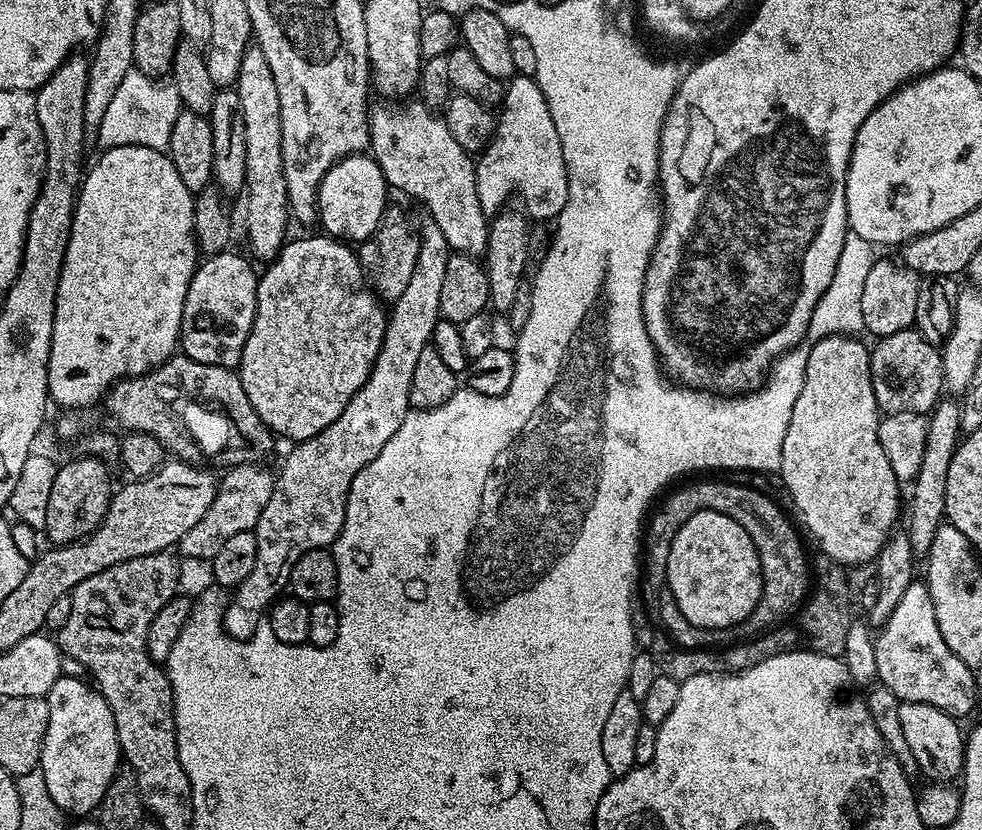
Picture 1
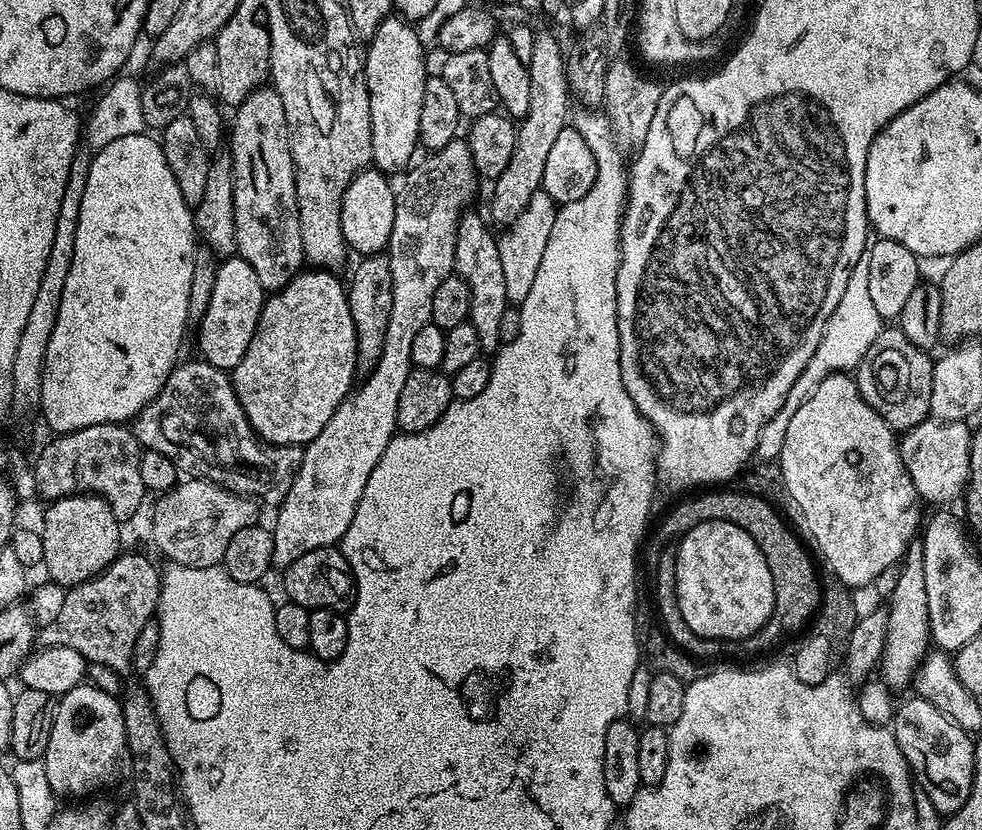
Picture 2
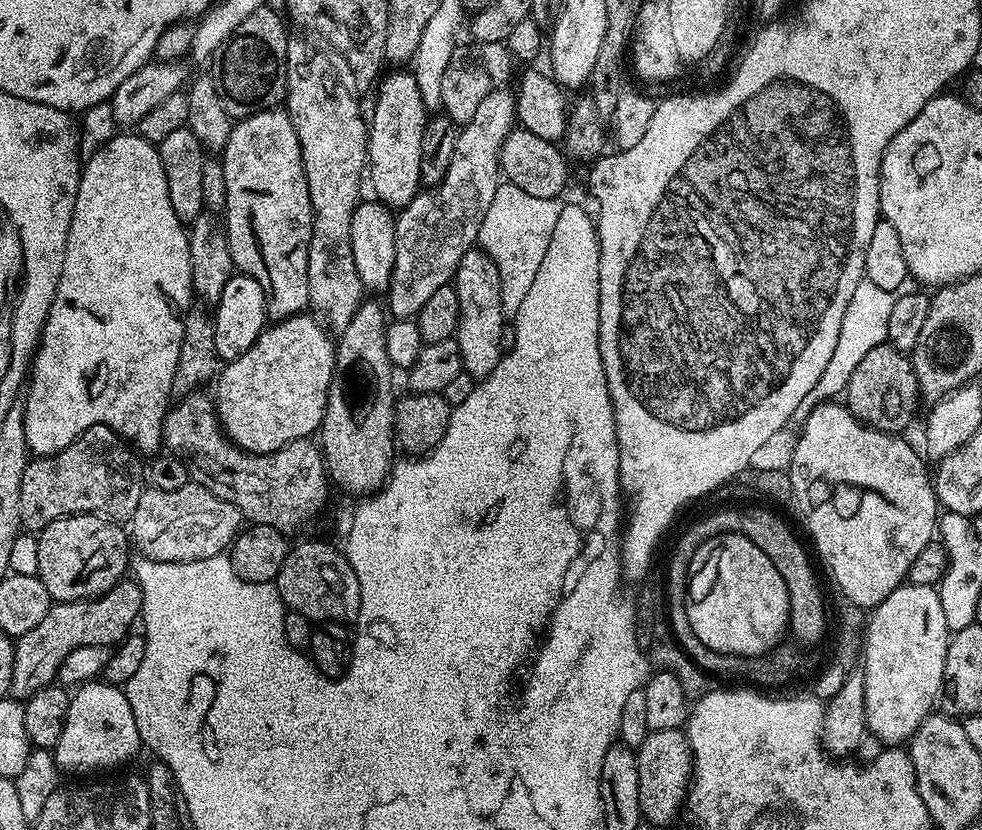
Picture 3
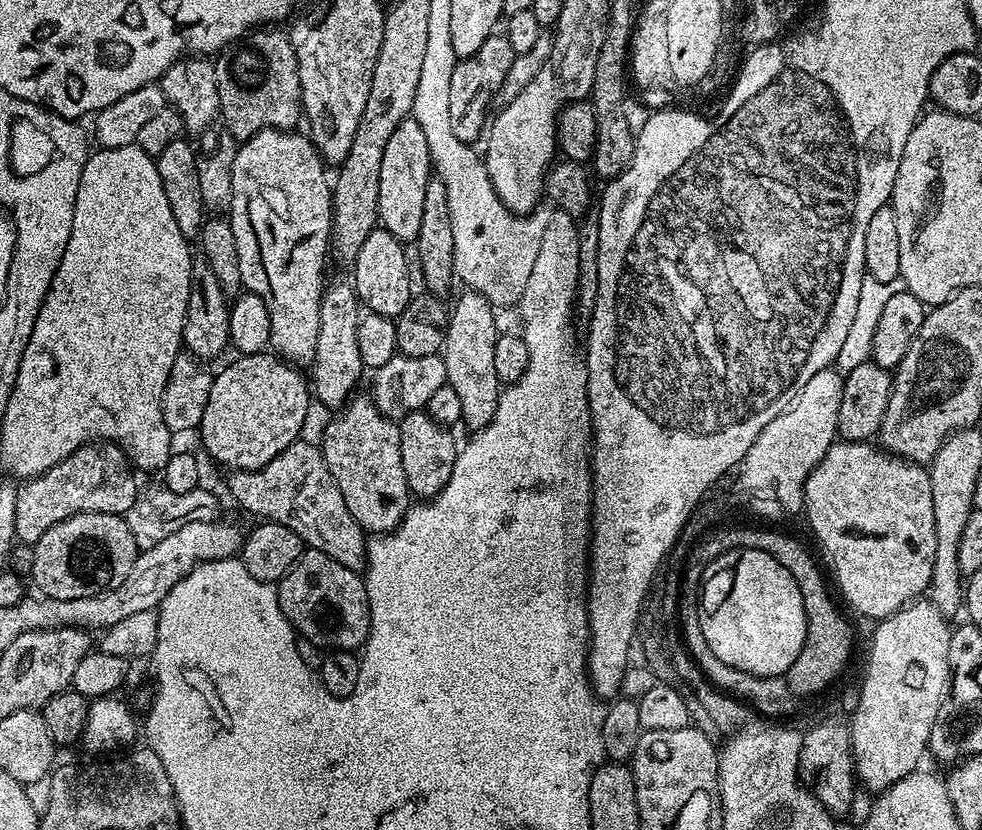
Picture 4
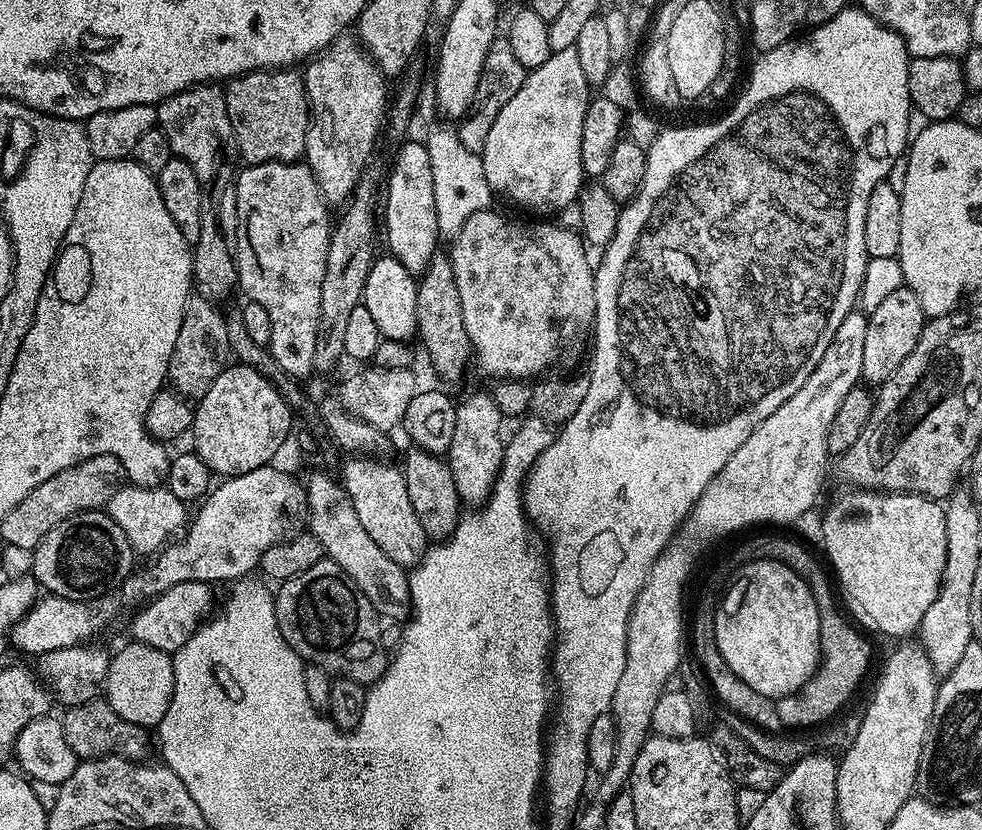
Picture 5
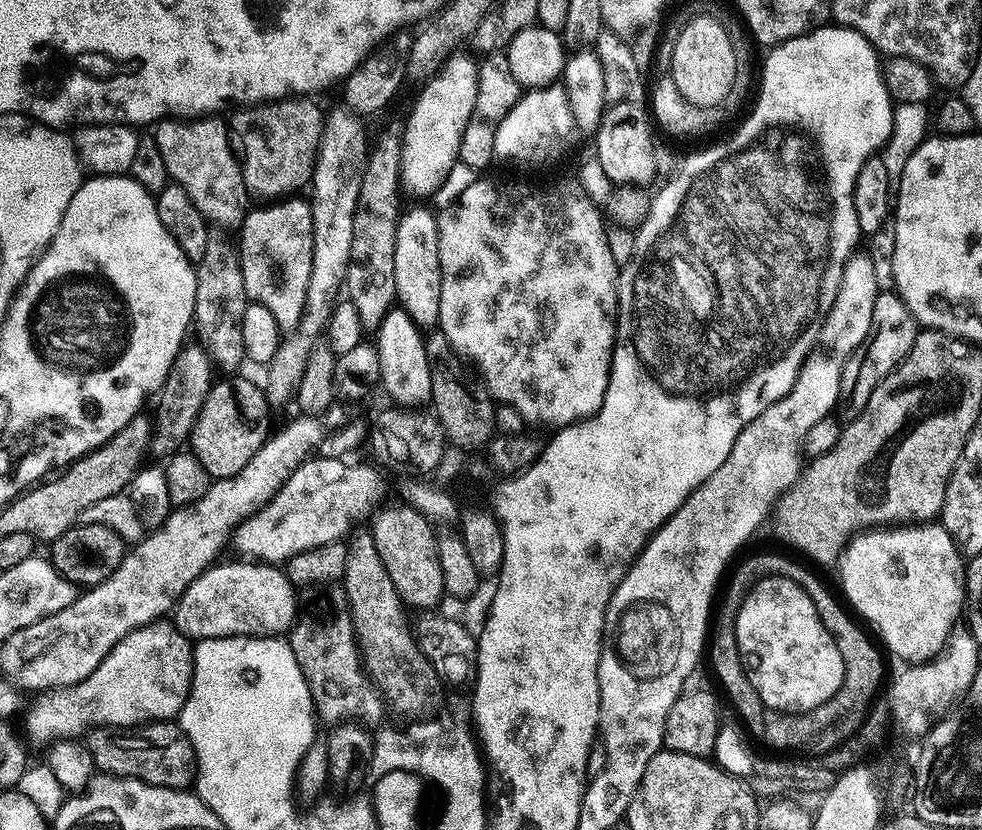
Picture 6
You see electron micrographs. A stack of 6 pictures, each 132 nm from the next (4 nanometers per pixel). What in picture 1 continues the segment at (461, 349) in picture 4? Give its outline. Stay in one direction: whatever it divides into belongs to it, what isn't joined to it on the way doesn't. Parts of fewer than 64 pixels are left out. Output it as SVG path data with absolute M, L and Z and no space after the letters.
M380 102L380 104L371 109L368 118L368 143L370 145L370 155L373 160L378 162L378 166L382 170L382 174L386 178L389 189L396 190L401 188L408 196L413 196L414 199L424 204L424 208L429 212L431 223L438 226L438 230L442 230L442 234L446 237L449 249L456 254L467 254L475 256L477 258L483 257L487 250L487 238L488 238L488 227L489 217L485 216L482 210L482 202L478 202L478 186L476 185L476 165L473 157L466 150L462 150L462 146L458 146L458 142L454 139L454 134L450 134L450 130L444 125L443 119L439 115L434 114L433 109L429 108L427 104L423 102L415 102L416 104L408 104L412 102L404 102L399 106L393 106L388 102Z

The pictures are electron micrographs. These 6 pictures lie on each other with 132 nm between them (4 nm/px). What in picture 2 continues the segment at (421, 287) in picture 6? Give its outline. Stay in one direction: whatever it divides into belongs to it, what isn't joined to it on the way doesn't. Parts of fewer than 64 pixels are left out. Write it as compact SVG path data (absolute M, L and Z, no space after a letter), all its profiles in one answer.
M389 14L376 27L367 44L368 52L366 48L362 59L370 98L372 164L385 174L400 174L413 163L412 155L418 152L420 143L418 117L422 115L422 94L430 75L430 69L424 65L426 46L418 38L415 27L396 14Z

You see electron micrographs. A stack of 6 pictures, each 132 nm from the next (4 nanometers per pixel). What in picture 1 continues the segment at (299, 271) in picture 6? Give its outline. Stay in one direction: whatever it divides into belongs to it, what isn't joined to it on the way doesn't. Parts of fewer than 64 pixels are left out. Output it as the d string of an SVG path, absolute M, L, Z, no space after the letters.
M249 46L242 58L242 70L238 70L238 78L235 85L238 98L242 98L242 118L246 122L246 197L248 196L248 244L252 247L251 255L257 261L271 262L275 260L280 249L286 243L288 232L288 220L290 221L290 209L288 206L288 195L286 194L286 174L282 170L282 126L280 125L280 103L278 102L278 86L274 86L274 74L270 71L270 62L266 62L266 54L262 54L259 46Z

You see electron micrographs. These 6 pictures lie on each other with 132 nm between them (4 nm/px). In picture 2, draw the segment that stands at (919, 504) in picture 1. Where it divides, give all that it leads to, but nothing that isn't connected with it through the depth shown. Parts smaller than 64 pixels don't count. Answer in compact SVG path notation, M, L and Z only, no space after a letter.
M917 538L910 542L910 546L904 551L902 565L904 568L899 577L898 586L894 586L890 597L886 646L884 656L878 665L879 675L892 690L904 688L907 684L909 687L915 681L920 664L930 651L923 539Z

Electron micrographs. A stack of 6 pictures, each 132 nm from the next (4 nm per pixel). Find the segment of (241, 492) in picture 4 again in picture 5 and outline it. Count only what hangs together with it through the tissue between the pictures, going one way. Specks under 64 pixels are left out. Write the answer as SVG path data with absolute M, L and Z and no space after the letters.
M319 470L306 480L306 495L308 498L307 527L311 535L318 538L324 548L327 559L333 560L341 570L348 575L366 598L370 598L370 606L381 617L389 616L392 620L407 621L412 607L408 572L398 562L386 558L386 553L374 543L374 538L366 534L362 522L358 522L358 514L352 505L352 499L343 483L331 480L327 471Z

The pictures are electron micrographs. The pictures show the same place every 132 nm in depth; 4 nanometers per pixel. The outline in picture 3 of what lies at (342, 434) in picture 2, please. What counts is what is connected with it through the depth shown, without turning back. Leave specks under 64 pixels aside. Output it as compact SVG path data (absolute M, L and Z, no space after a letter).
M508 86L496 88L486 98L482 98L474 118L470 118L470 122L466 122L457 131L454 158L450 158L450 170L446 170L446 178L442 178L440 184L417 192L406 207L399 209L394 234L394 270L386 289L386 308L393 317L415 318L422 310L422 305L455 277L458 262L462 262L462 254L470 251L479 241L482 218L486 218L486 210L490 210L490 202L494 202L494 194L502 182L502 142L510 135L516 123L515 91Z

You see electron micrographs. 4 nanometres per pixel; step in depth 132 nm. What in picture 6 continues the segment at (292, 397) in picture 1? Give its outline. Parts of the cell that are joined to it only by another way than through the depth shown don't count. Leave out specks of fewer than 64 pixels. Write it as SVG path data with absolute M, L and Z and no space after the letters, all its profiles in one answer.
M240 374L220 379L213 383L208 392L190 437L192 455L202 462L202 466L206 466L209 477L217 480L238 474L270 435L270 405L264 396L263 387L257 381L255 384L252 380L243 380Z

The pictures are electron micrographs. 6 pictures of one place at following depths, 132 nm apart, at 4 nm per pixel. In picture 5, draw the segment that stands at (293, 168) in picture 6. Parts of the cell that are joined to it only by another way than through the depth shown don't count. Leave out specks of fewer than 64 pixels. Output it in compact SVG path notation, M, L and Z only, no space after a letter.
M261 70L259 72L243 72L227 81L224 88L226 110L232 127L234 148L240 151L245 165L265 164L266 162L286 162L291 164L304 156L304 147L308 137L308 91L304 85L304 77L296 70Z

